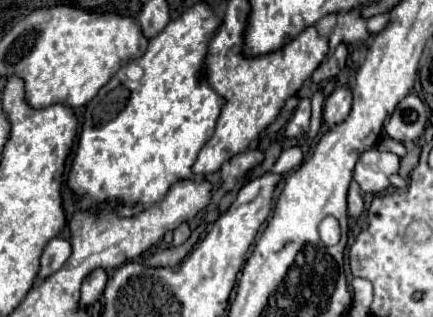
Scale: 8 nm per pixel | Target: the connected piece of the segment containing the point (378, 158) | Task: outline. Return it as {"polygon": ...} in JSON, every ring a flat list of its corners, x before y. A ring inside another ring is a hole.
{"polygon":[[363,152,355,164,353,178,365,194,383,194,389,190,389,176,399,170,399,156,391,152]]}

